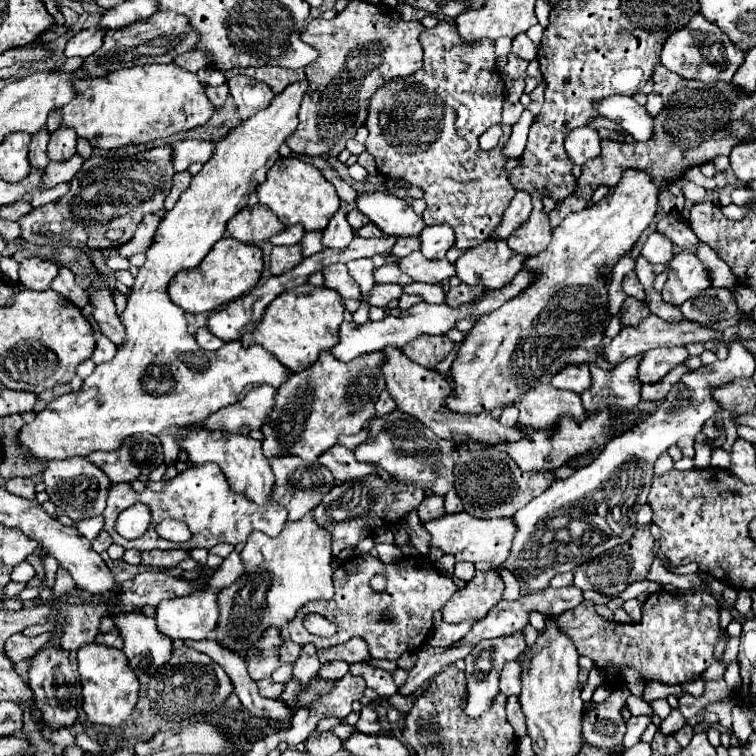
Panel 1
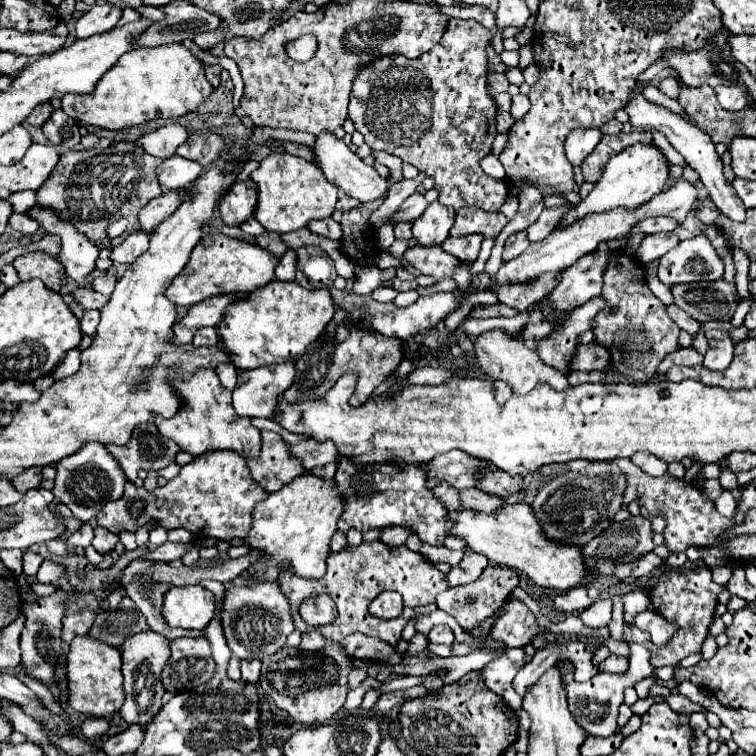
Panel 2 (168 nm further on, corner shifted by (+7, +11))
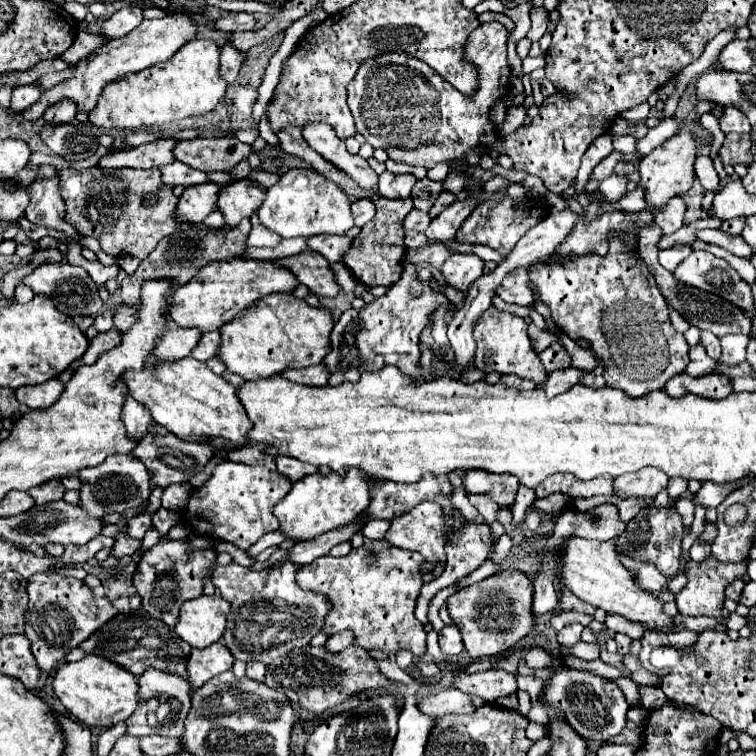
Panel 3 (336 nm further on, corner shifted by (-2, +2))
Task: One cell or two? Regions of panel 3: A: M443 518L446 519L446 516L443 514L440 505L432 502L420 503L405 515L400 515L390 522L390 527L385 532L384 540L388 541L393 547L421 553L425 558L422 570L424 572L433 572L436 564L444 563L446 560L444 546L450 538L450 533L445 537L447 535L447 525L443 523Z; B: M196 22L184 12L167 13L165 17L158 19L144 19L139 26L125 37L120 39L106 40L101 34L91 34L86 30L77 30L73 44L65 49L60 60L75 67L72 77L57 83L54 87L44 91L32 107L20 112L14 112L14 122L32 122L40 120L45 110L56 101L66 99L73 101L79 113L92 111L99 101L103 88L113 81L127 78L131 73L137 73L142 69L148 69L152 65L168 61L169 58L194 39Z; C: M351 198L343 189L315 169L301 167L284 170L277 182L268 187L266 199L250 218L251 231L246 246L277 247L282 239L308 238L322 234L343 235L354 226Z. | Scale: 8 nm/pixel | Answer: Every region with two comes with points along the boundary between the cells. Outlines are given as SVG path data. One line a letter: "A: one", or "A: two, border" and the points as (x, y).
A: one
B: two, border (106, 41), (84, 59), (79, 60), (74, 66)
C: two, border (258, 212), (257, 215), (260, 222), (267, 229), (273, 230), (283, 238)

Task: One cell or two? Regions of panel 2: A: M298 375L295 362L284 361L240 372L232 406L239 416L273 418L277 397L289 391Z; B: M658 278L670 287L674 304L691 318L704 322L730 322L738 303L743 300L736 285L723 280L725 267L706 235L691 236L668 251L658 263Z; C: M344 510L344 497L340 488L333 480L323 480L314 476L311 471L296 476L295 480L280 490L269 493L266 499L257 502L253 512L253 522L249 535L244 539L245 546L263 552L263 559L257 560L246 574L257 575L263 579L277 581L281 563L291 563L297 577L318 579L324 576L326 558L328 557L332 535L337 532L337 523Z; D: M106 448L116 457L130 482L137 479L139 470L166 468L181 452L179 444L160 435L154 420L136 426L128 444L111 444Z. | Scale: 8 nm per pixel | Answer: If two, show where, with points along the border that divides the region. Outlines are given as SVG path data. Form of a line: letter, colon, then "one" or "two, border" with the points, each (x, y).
A: one
B: two, border (722, 280), (676, 283), (670, 287)
C: one
D: one

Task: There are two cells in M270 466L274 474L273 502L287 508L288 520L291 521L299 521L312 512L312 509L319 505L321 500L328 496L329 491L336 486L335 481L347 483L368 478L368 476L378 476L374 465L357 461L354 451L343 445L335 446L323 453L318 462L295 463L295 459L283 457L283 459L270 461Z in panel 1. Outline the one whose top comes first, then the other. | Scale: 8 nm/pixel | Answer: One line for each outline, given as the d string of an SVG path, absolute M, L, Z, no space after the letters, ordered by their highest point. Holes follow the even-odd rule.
M343 445L335 446L323 453L318 462L327 467L339 483L361 480L368 476L378 476L374 465L357 461L354 451Z
M283 457L283 459L270 461L270 466L274 474L273 502L287 508L288 520L291 521L303 519L336 486L336 480L331 471L319 462L301 463L299 461L299 463L295 463L295 459L291 459L291 457Z

